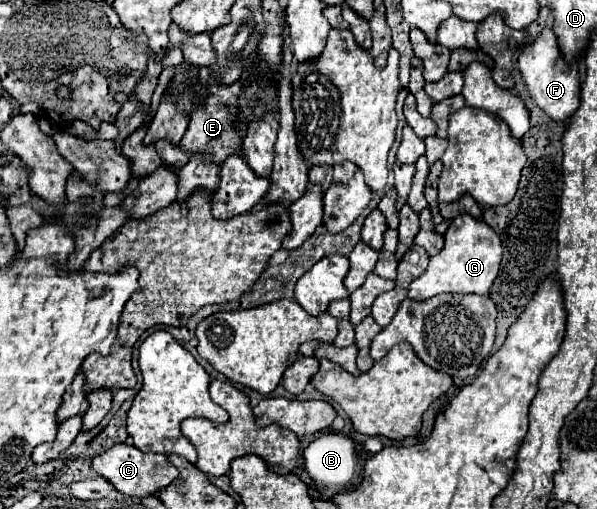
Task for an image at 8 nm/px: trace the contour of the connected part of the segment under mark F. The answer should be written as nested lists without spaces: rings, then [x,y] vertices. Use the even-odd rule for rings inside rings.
[[[543,31],[539,35],[537,41],[533,41],[531,45],[527,45],[523,49],[523,53],[519,55],[519,71],[523,75],[525,81],[525,89],[529,91],[531,99],[543,109],[543,113],[557,121],[563,123],[567,121],[579,107],[579,69],[577,65],[567,65],[559,53],[557,47],[557,37],[553,35],[553,31]]]

